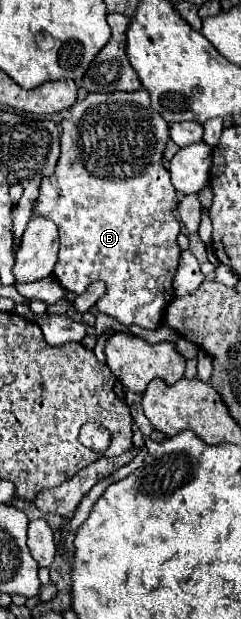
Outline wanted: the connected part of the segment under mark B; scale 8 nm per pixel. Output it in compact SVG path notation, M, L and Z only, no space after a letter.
M145 89L141 91L133 91L133 93L89 93L87 99L77 101L71 109L71 119L63 119L61 121L61 155L55 167L55 173L51 177L43 177L41 185L39 185L39 197L33 201L33 215L37 217L49 217L57 229L59 229L59 253L57 253L57 263L53 269L53 275L57 279L57 283L67 289L73 291L75 295L81 295L91 283L95 281L103 281L107 285L105 295L95 303L97 311L115 317L121 325L139 325L143 329L157 329L163 325L163 317L167 311L167 305L175 299L173 293L173 277L179 265L179 257L181 257L181 249L177 245L177 235L181 231L181 225L175 217L175 207L177 207L177 197L175 197L175 189L171 185L169 173L163 167L163 151L169 139L169 125L167 121L151 107L149 103L149 93Z

